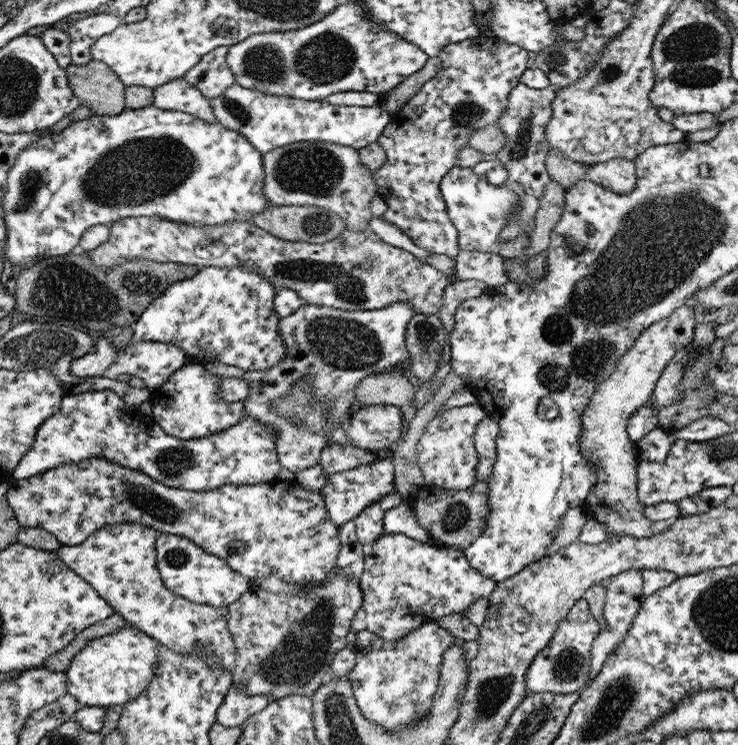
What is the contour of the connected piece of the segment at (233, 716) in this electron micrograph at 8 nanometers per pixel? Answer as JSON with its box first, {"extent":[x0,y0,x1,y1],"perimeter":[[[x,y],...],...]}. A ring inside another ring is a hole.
{"extent":[215,680,270,728],"perimeter":[[[234,680],[226,693],[225,701],[219,706],[215,722],[226,728],[234,728],[253,714],[259,713],[270,703],[270,697],[263,694],[247,695],[241,684]]]}

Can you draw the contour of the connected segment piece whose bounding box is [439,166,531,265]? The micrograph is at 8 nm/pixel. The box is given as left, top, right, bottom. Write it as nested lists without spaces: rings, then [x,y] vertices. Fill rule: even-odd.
[[[455,166],[449,170],[440,183],[440,192],[446,203],[446,210],[452,224],[458,231],[458,246],[461,250],[477,250],[478,252],[494,252],[505,262],[507,258],[515,258],[520,263],[528,263],[525,253],[531,245],[530,234],[522,233],[518,238],[501,240],[499,234],[505,228],[513,214],[521,212],[520,197],[506,185],[496,186],[482,180],[473,168]],[[506,244],[506,245],[504,245]]]

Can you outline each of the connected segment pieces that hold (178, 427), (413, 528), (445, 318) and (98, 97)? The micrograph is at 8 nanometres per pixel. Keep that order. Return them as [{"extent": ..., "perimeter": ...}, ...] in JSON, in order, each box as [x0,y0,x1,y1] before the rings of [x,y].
[{"extent":[148,364,247,440],"perimeter":[[[185,364],[175,370],[162,386],[148,391],[148,403],[152,409],[152,422],[163,428],[166,434],[184,440],[202,438],[234,426],[247,416],[242,401],[224,402],[220,398],[219,378],[210,374],[204,365]]]},{"extent":[383,500,433,544],"perimeter":[[[406,500],[386,511],[383,518],[383,529],[388,534],[404,534],[410,539],[433,544],[430,541],[429,532],[418,522],[410,502]]]},{"extent":[436,280,488,333],"perimeter":[[[459,280],[456,284],[449,286],[444,292],[444,304],[436,312],[445,330],[451,333],[454,330],[455,310],[458,309],[467,299],[477,298],[484,295],[488,286],[480,280]]]},{"extent":[65,62,125,115],"perimeter":[[[102,62],[65,68],[74,96],[96,115],[117,115],[125,109],[125,84]]]}]

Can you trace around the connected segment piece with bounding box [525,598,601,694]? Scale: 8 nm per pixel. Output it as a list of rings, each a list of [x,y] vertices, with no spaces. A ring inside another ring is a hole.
[[[581,598],[558,623],[549,645],[546,645],[531,662],[525,680],[528,692],[552,691],[554,694],[574,694],[588,685],[591,667],[591,648],[600,624],[590,612],[588,601]]]

